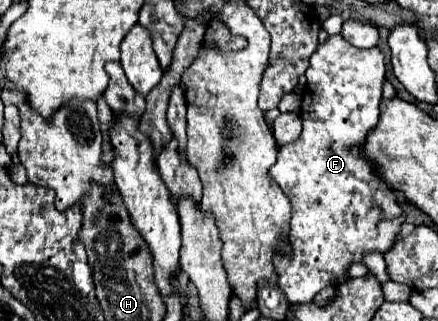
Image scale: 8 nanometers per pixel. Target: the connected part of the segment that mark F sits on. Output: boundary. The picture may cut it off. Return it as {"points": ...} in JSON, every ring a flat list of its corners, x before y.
{"points":[[340,35,328,37,318,45,306,69,308,85,302,99,302,135,286,145,280,145,278,161,270,167,270,177,280,185,290,199,294,213,290,221,292,259,276,263,278,287,290,303,310,303,316,293,331,286,338,286,350,279,348,269,354,263,364,263,366,253,386,253,402,231,406,215,398,205,396,191,376,171,376,165,366,157,364,145,372,127,380,119,382,85,386,81,386,65,380,49,356,49]]}

